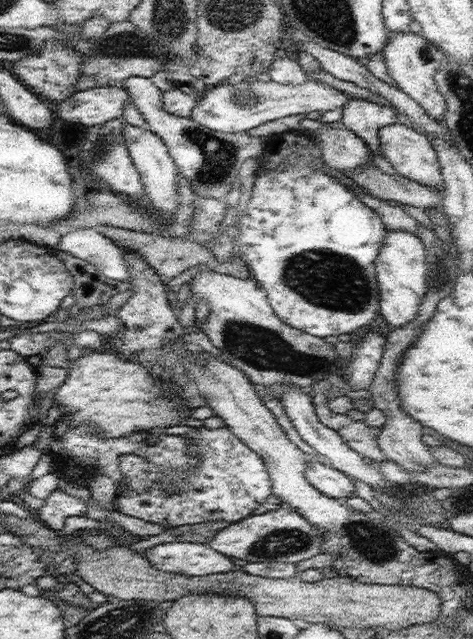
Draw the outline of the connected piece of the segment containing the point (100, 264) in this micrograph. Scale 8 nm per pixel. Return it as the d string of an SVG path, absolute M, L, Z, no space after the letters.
M92 227L65 234L55 250L87 260L107 278L130 283L130 289L134 284L123 257L124 250Z

